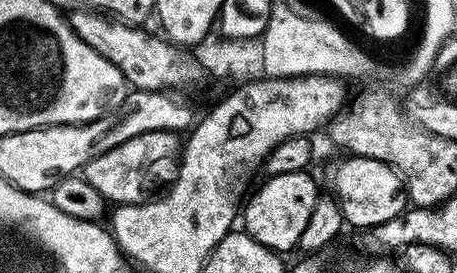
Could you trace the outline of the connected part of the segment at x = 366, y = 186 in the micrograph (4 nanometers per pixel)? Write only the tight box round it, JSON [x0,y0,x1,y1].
[332,155,407,230]

